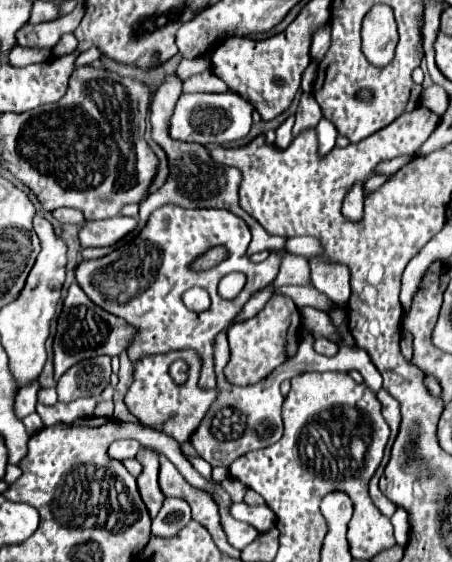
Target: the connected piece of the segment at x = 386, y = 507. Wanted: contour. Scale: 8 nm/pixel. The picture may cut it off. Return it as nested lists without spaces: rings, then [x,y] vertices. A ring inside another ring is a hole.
[[[375,475],[373,479],[371,479],[371,485],[369,485],[369,493],[371,493],[371,499],[373,499],[373,503],[375,503],[375,507],[385,515],[385,517],[391,517],[393,513],[395,513],[395,505],[379,491],[379,487],[377,487],[377,483],[379,483],[379,475]]]

